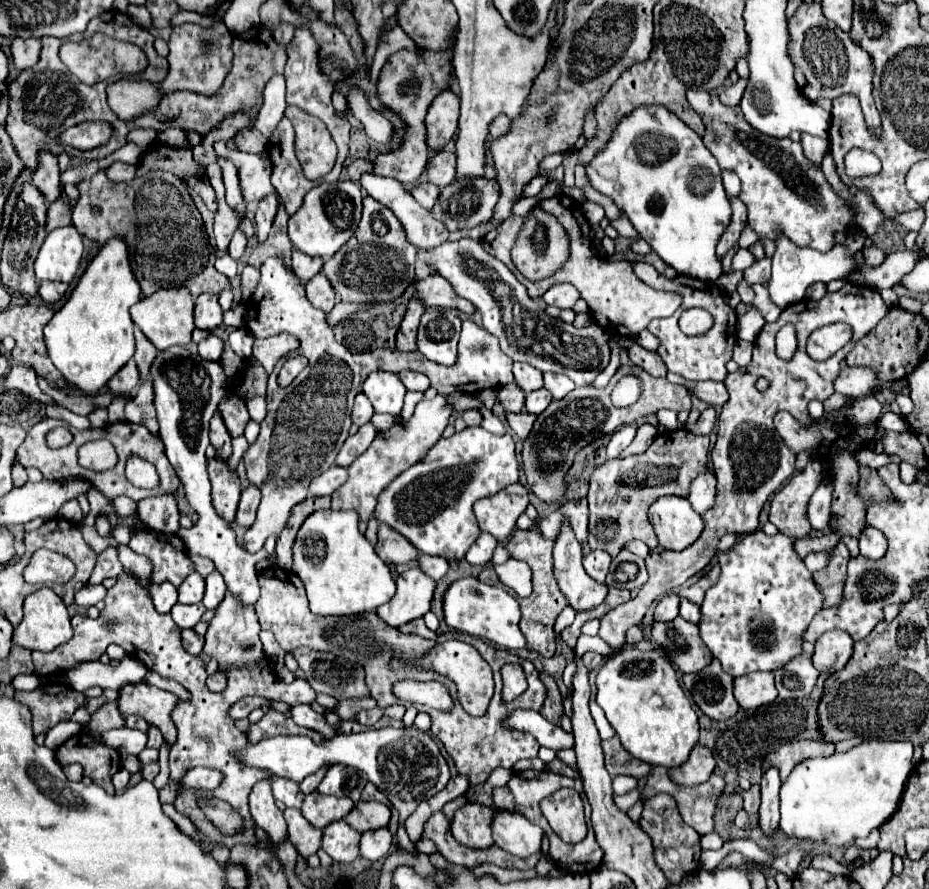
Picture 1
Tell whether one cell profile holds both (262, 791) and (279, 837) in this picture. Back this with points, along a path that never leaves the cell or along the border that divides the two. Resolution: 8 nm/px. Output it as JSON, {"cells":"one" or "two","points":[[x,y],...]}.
{"cells":"one","points":[[266,816]]}

